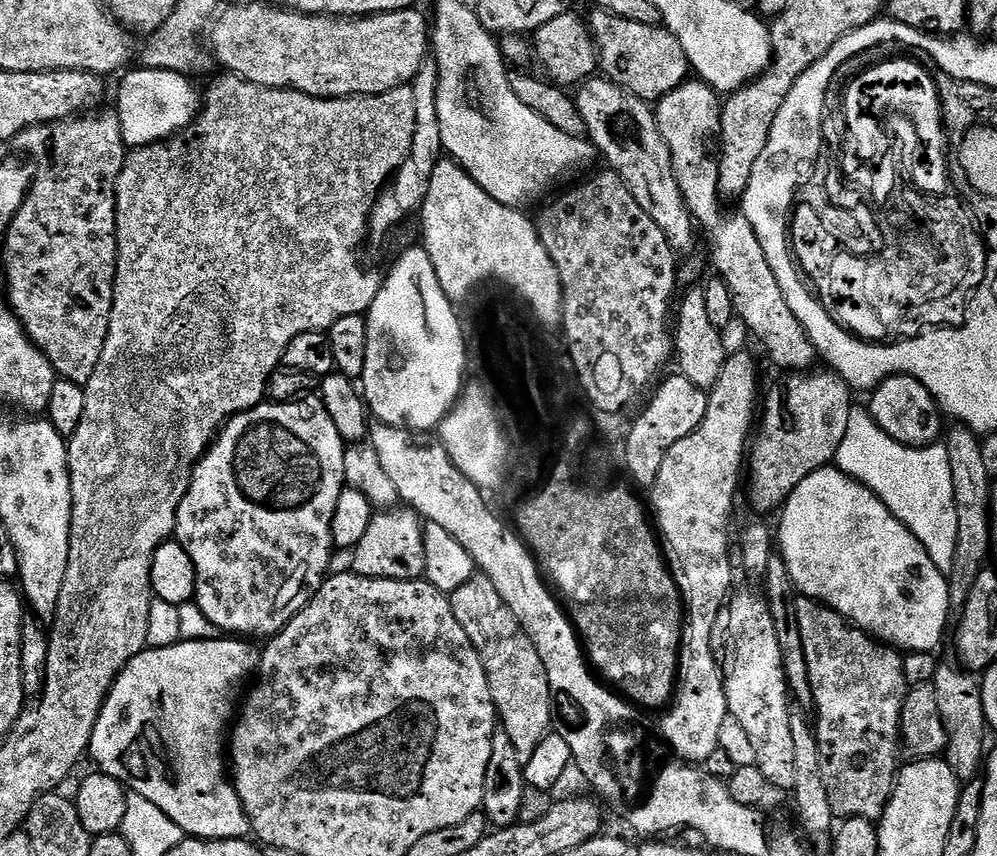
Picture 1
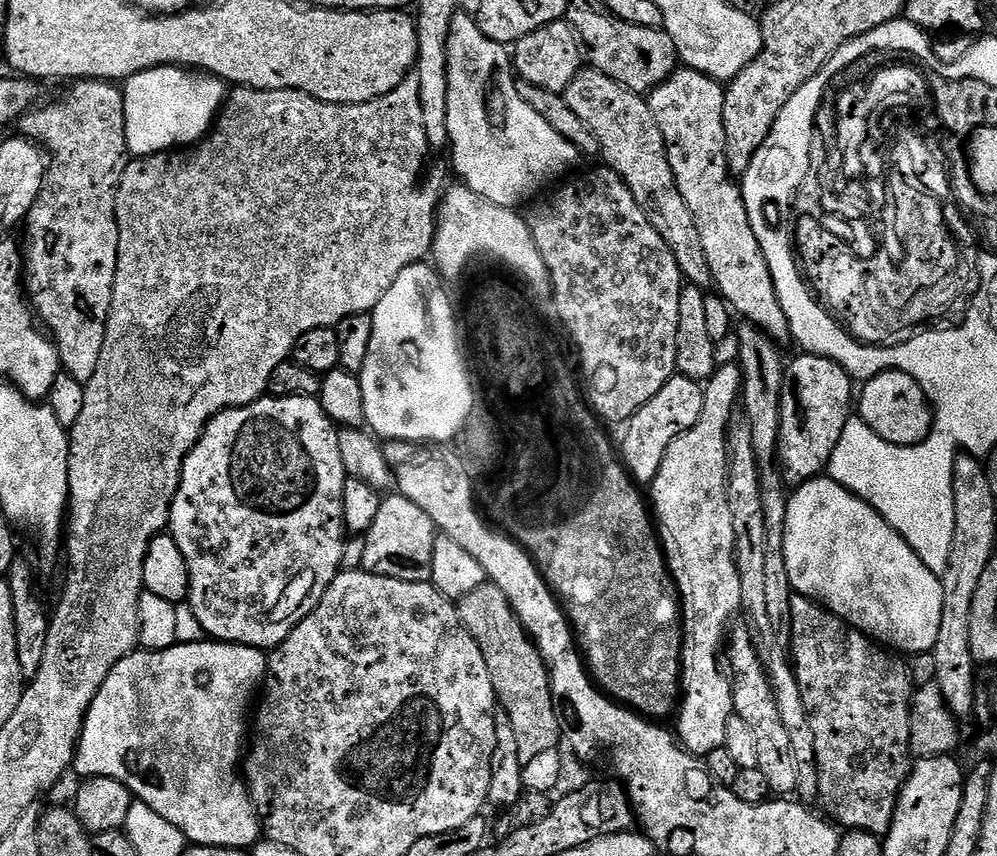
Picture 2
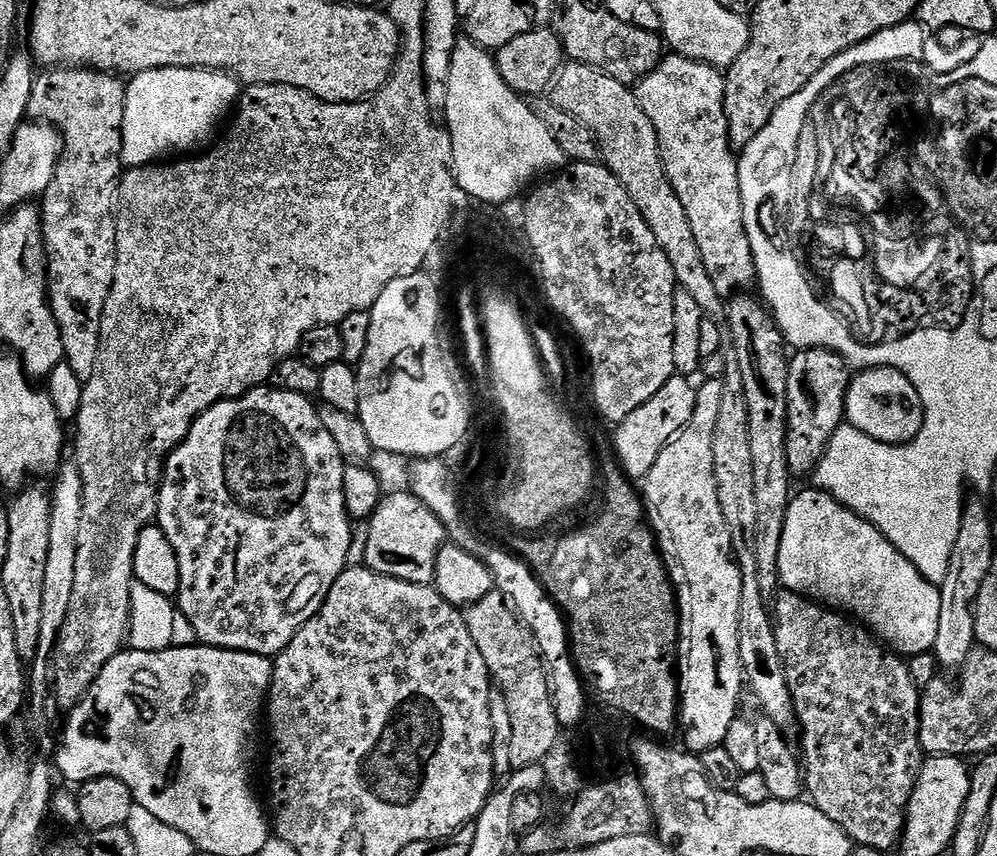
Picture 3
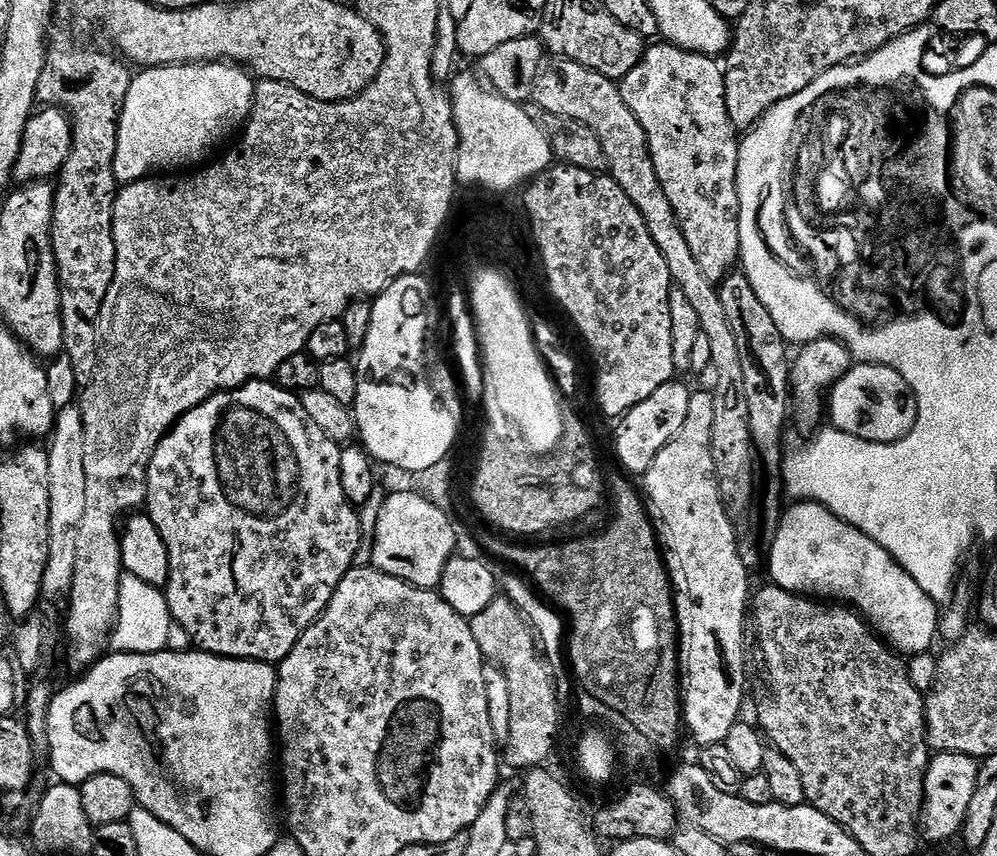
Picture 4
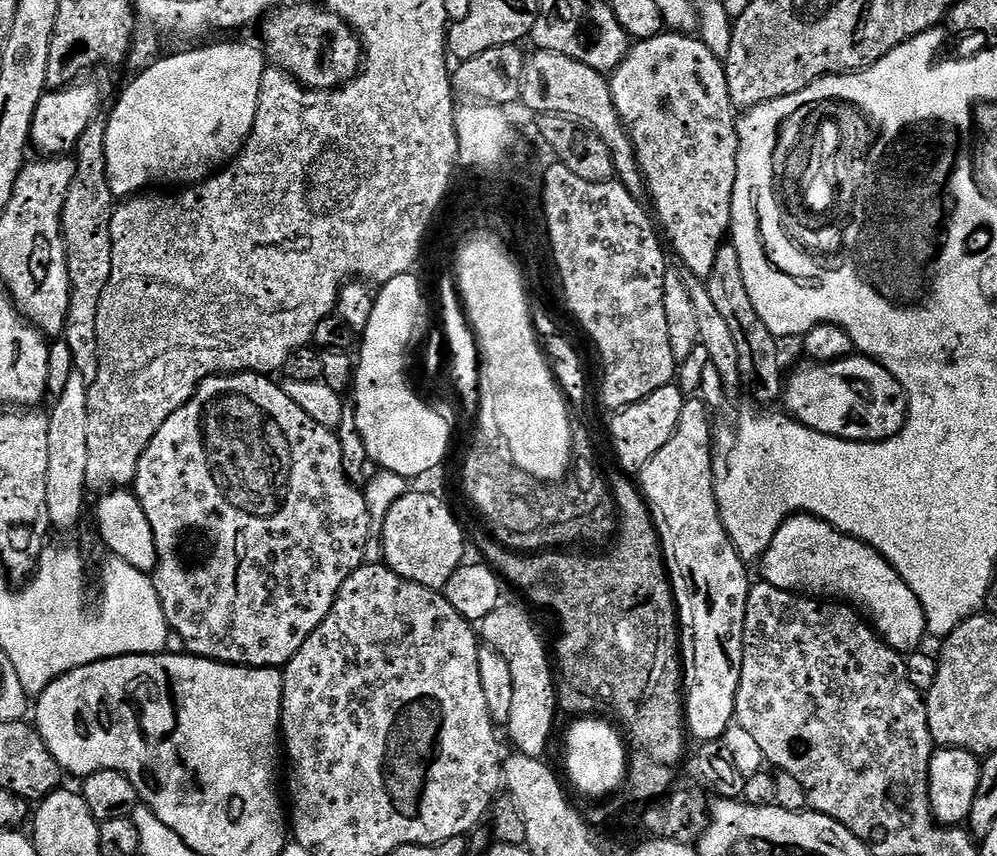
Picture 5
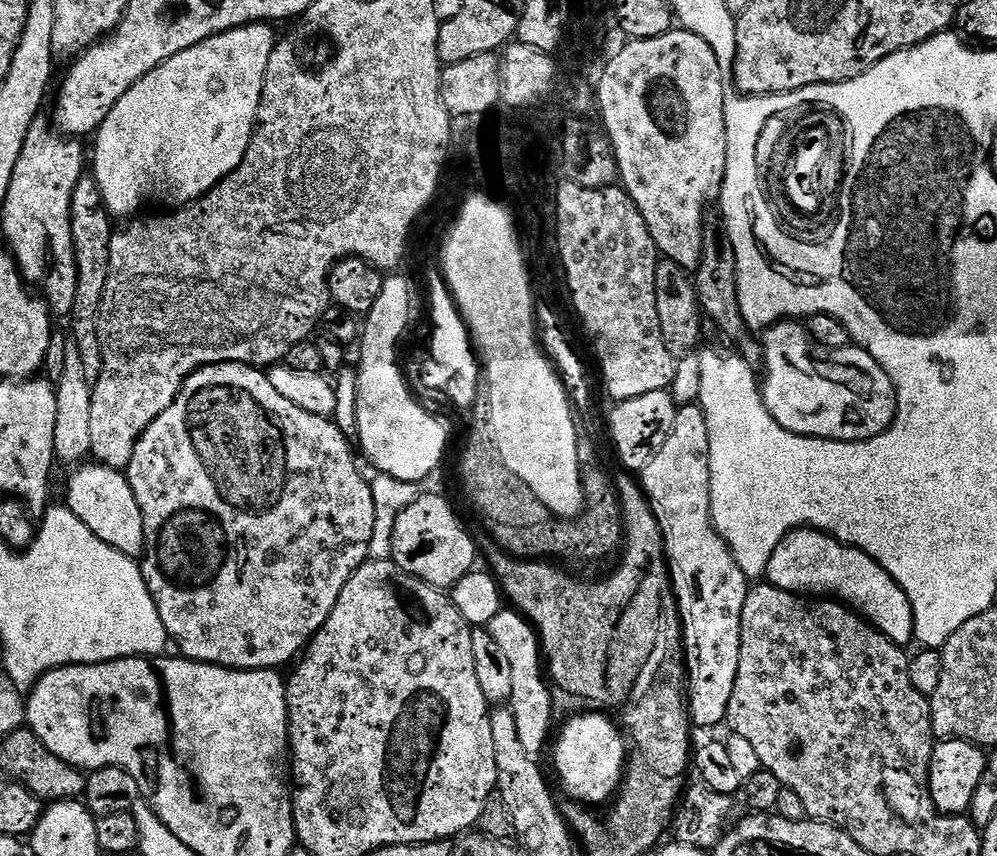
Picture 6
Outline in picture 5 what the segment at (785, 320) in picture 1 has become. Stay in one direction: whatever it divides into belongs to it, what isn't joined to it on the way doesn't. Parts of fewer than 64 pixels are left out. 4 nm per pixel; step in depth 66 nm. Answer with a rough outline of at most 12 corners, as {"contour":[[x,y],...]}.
{"contour":[[668,30],[611,73],[666,240],[707,281],[741,135],[721,57]]}

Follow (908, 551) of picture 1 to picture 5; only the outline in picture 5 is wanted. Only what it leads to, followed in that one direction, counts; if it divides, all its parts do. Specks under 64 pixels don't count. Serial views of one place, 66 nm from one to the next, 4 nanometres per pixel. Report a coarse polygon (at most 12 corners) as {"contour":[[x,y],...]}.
{"contour":[[807,514],[763,583],[847,602],[896,652],[923,645],[914,590],[881,552]]}

